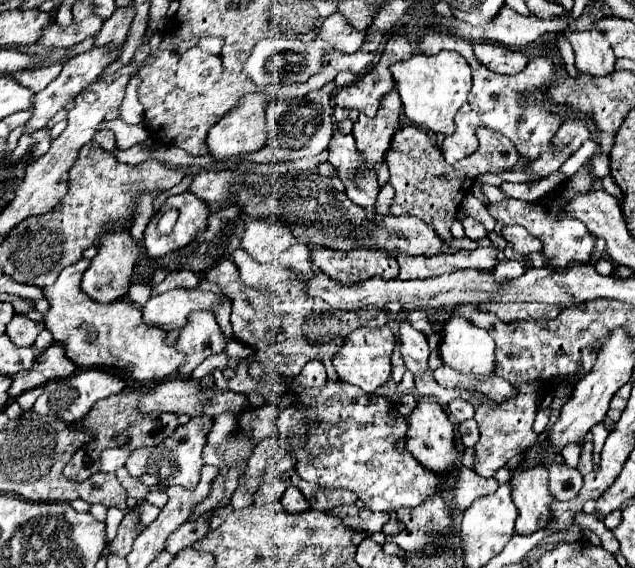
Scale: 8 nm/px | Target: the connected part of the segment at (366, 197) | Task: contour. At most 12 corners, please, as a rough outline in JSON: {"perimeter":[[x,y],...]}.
{"perimeter":[[335,132],[329,162],[345,184],[347,198],[375,220],[379,166],[365,160],[355,138]]}

